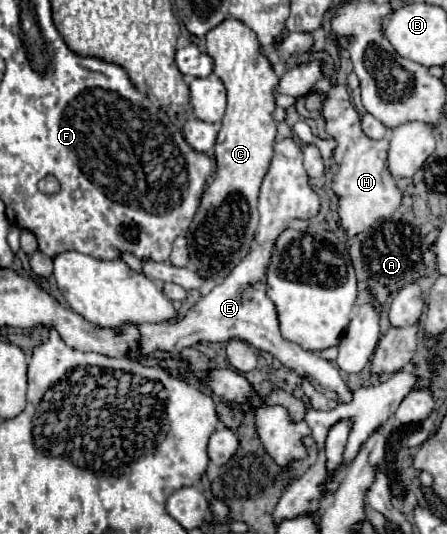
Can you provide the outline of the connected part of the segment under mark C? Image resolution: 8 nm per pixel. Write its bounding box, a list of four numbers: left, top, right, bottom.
[187,19,279,279]

